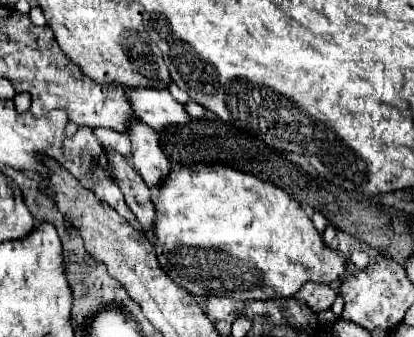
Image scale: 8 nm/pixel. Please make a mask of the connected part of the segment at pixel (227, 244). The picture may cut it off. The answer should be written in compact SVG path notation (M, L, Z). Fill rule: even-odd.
M196 164L196 166L188 166L188 168L186 166L174 166L170 176L166 178L162 188L154 196L154 208L156 208L154 244L156 244L158 262L164 268L164 272L178 286L186 288L194 296L208 296L210 294L210 296L222 296L222 298L232 298L232 300L280 300L280 298L294 298L306 282L332 284L332 282L340 280L340 276L344 276L346 268L348 268L348 258L342 252L332 250L332 248L328 248L324 244L324 240L322 240L320 232L316 230L316 226L312 224L310 216L306 214L306 210L296 200L292 200L282 188L274 188L272 184L262 182L256 176L250 176L250 174L234 170L234 168L224 168L224 166L218 166L218 164Z

